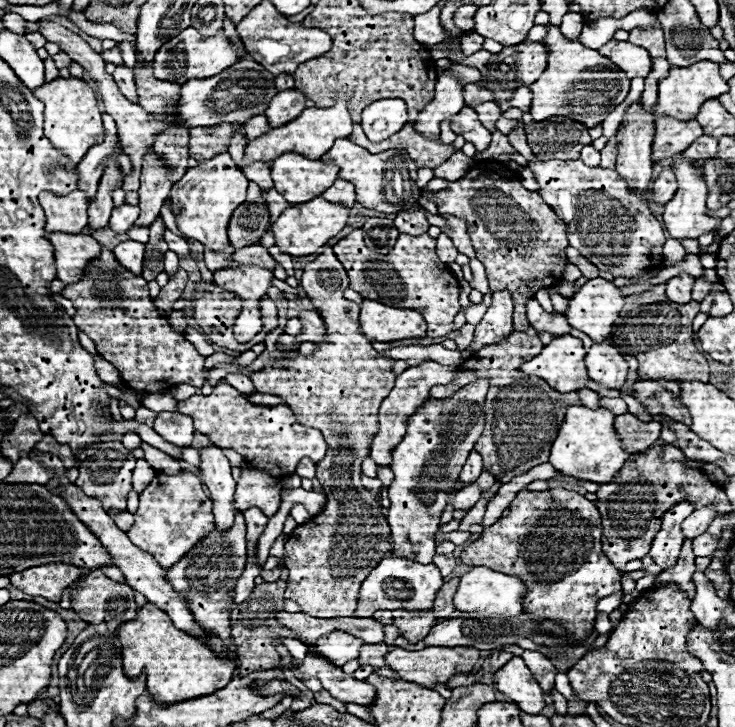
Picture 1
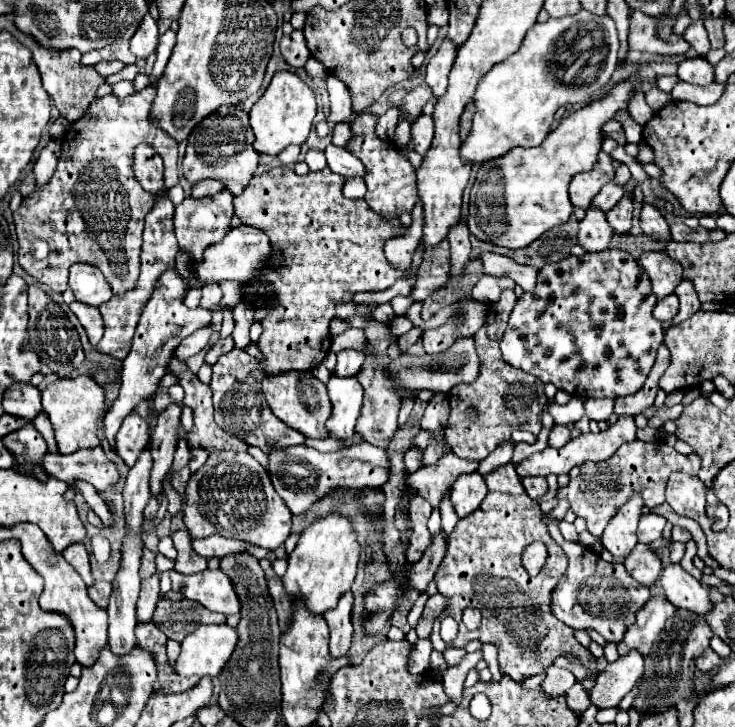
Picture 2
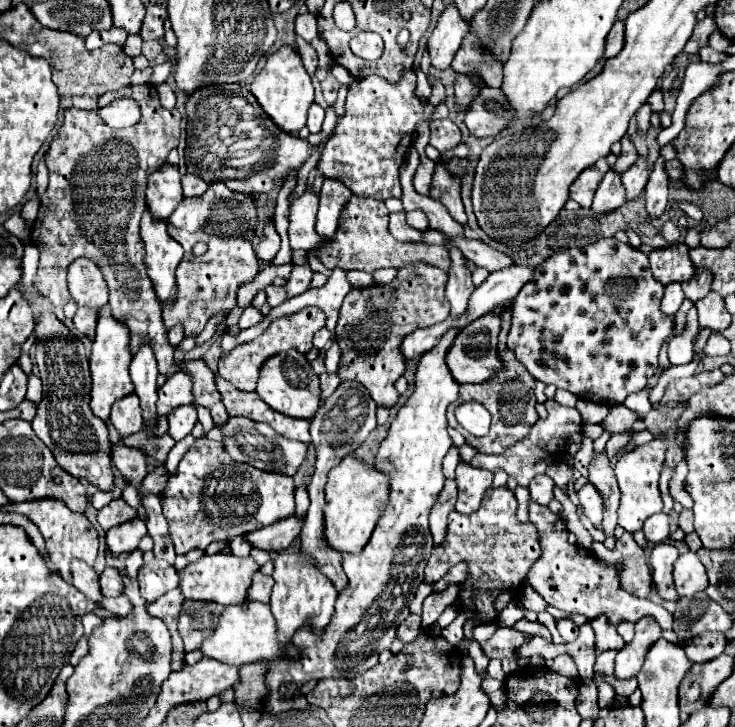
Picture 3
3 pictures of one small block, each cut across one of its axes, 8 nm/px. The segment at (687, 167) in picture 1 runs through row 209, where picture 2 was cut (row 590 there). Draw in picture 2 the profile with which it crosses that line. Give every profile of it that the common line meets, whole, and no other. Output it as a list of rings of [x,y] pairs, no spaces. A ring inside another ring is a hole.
[[[670,564],[662,572],[660,584],[666,598],[678,608],[686,608],[696,614],[706,614],[712,608],[706,588],[678,564]]]

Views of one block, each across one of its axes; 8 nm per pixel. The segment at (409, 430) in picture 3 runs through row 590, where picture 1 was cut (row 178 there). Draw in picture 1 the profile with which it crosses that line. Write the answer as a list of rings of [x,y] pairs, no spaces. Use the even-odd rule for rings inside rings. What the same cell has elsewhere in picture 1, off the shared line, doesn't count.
[[[338,138],[334,142],[334,146],[322,156],[322,160],[332,160],[338,168],[340,168],[340,178],[348,180],[354,184],[356,188],[356,196],[358,196],[358,202],[364,206],[364,208],[370,208],[370,210],[378,210],[378,212],[386,212],[386,214],[396,214],[400,210],[408,210],[414,206],[416,198],[418,196],[400,196],[402,200],[398,204],[392,204],[386,200],[386,192],[384,192],[384,186],[388,184],[386,180],[386,168],[392,160],[384,160],[384,152],[380,154],[370,154],[366,148],[362,146],[356,146],[352,144],[350,140],[346,138]]]

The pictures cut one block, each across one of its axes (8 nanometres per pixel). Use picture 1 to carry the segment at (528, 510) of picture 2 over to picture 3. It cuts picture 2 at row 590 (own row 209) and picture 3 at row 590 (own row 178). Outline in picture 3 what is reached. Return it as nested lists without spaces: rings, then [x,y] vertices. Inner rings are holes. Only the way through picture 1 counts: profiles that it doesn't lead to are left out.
[[[506,484],[500,488],[488,488],[486,499],[483,499],[476,514],[464,516],[452,512],[448,516],[446,542],[432,550],[424,582],[432,584],[440,580],[444,576],[444,568],[452,568],[460,560],[468,564],[468,576],[460,584],[460,594],[454,602],[454,608],[464,612],[466,620],[476,620],[482,624],[496,622],[500,612],[518,598],[532,562],[540,556],[538,530],[532,522],[520,522],[516,518],[516,510],[518,502]]]

